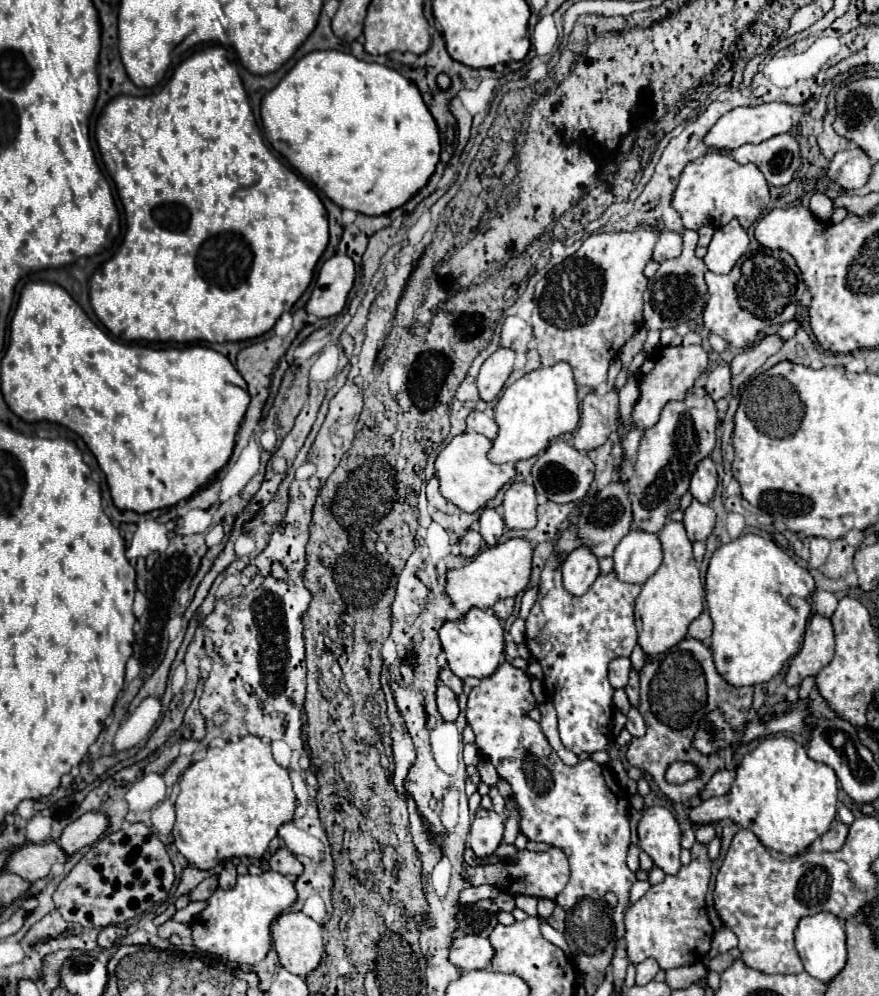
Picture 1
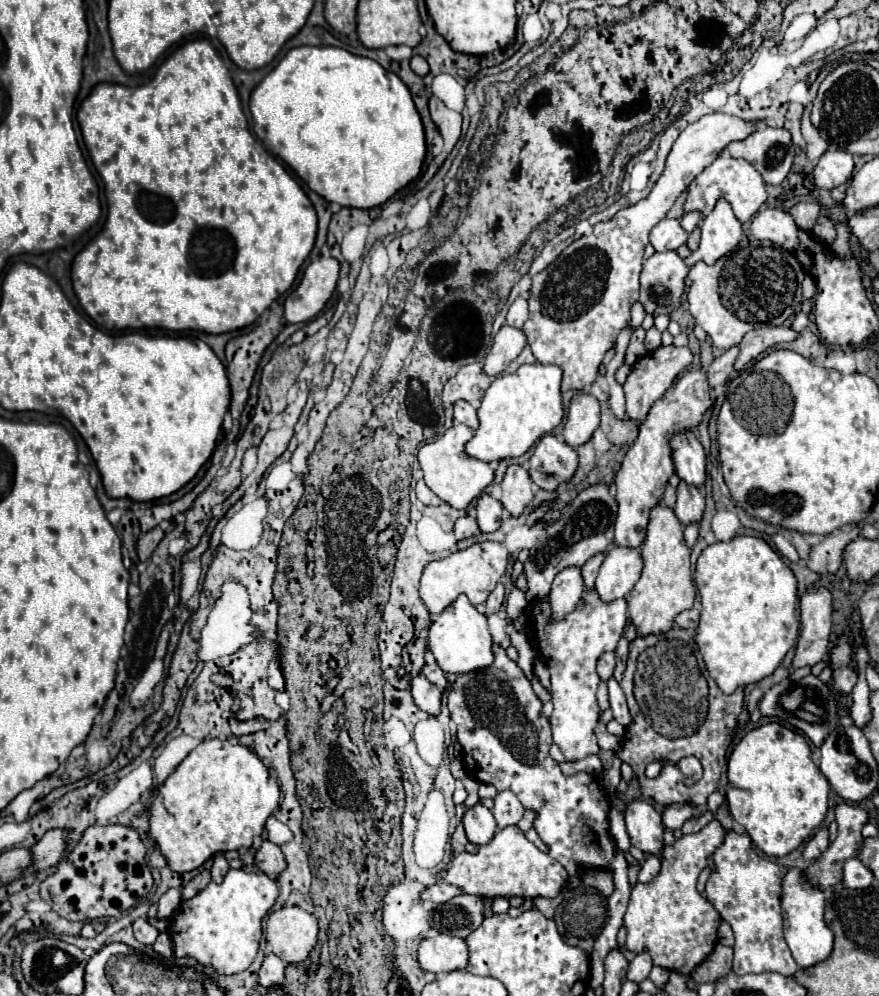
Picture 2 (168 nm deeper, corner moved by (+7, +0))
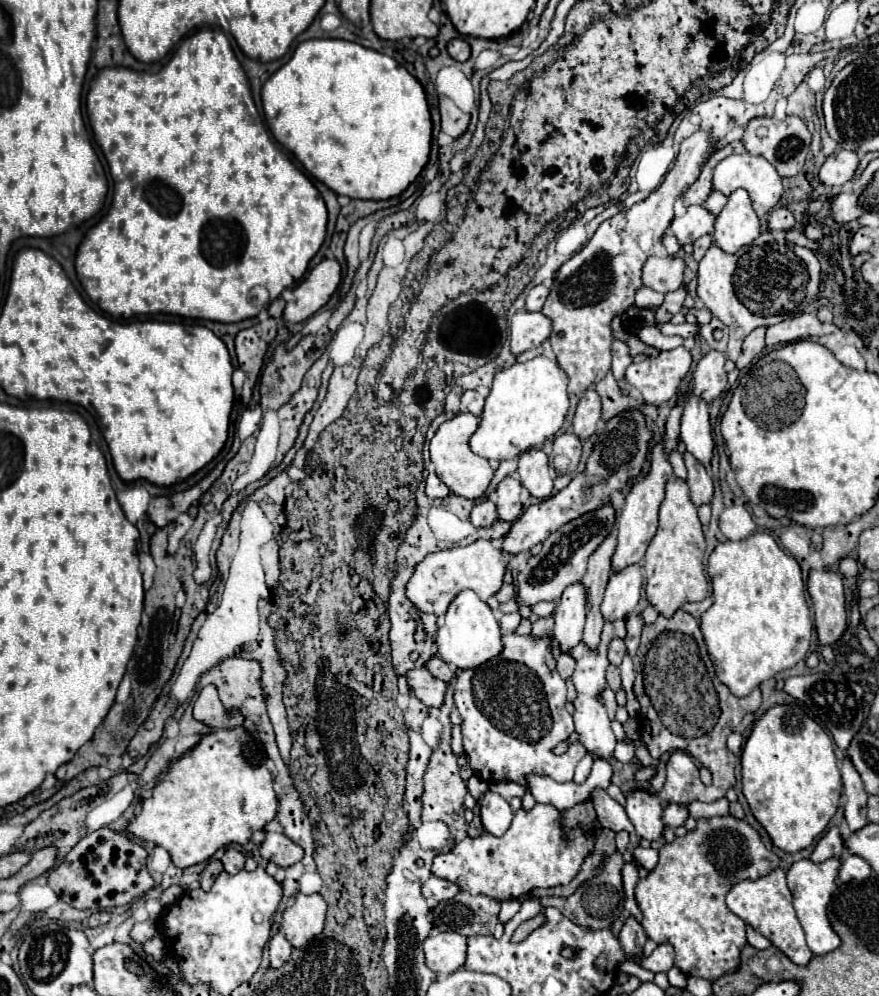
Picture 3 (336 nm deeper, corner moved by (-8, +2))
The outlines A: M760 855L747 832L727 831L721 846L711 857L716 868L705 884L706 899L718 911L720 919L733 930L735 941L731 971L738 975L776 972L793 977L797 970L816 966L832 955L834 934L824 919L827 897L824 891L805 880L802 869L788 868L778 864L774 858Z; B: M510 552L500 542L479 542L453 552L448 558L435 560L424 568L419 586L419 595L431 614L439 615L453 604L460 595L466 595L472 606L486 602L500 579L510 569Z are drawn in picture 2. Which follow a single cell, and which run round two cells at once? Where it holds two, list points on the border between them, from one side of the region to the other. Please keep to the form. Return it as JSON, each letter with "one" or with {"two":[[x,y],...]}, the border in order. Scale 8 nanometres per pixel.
{"A":{"two":[[789,868],[783,876],[781,884],[782,931],[787,947],[799,968]]},"B":"one"}

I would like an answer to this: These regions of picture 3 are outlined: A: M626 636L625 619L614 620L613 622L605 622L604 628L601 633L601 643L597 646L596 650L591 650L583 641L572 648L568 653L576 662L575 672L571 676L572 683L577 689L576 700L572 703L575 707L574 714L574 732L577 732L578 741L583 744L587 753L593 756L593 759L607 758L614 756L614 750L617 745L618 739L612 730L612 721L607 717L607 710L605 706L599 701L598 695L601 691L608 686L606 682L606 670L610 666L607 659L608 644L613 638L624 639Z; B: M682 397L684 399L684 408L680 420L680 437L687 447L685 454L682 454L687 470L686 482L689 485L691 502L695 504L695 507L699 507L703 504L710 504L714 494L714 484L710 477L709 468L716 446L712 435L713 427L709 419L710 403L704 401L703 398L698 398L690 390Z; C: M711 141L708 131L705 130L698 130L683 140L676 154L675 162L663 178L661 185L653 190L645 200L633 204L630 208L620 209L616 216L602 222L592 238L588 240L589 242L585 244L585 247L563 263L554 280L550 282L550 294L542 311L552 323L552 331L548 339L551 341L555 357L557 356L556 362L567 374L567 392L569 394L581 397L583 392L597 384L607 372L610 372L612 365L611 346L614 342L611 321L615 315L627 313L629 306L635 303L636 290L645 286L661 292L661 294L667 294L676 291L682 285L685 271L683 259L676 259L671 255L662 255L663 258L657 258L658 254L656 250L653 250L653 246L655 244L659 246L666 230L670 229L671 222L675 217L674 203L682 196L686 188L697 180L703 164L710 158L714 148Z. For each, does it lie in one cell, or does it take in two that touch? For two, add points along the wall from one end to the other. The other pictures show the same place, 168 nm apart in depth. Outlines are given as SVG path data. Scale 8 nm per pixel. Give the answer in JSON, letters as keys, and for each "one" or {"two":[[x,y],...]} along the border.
{"A":"one","B":{"two":[[687,451],[692,453],[708,470]]},"C":{"two":[[655,253],[642,266],[640,275],[642,285]]}}

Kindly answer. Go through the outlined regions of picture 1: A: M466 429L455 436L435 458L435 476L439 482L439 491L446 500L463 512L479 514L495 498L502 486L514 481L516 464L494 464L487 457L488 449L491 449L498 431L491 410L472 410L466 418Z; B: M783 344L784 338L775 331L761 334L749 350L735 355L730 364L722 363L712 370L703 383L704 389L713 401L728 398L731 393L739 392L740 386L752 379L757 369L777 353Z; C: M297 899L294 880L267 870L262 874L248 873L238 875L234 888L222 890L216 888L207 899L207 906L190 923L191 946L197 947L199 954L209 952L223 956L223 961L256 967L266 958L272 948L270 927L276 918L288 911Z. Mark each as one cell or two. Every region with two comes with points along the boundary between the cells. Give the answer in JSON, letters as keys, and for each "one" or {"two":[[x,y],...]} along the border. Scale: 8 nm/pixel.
{"A":{"two":[[467,430],[482,433],[492,440]]},"B":{"two":[[730,364],[731,378],[732,392]]},"C":"one"}

